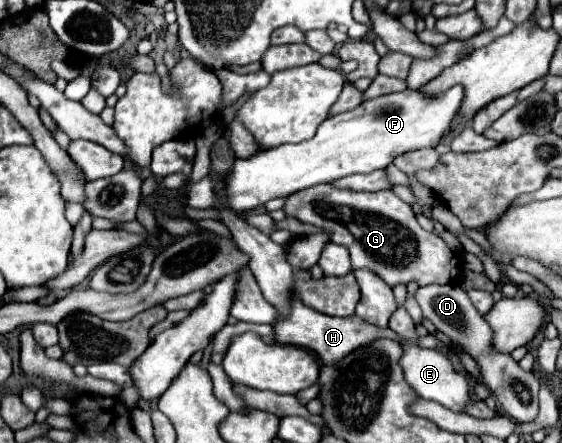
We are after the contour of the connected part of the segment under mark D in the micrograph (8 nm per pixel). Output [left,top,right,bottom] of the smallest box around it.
[416,285,540,423]

